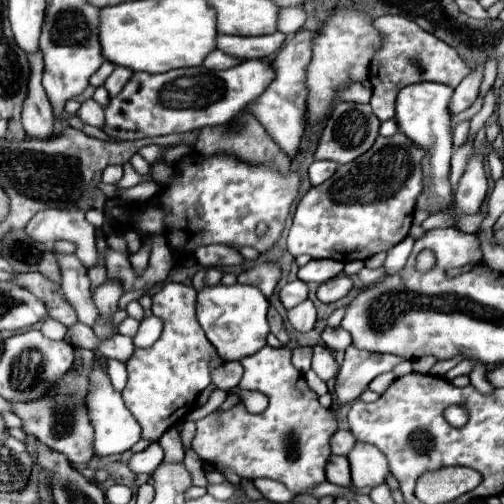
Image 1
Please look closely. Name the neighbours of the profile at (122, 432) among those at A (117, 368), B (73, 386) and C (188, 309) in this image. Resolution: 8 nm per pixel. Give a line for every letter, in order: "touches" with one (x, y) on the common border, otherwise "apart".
A: touches (111, 383)
B: touches (87, 407)
C: touches (133, 417)

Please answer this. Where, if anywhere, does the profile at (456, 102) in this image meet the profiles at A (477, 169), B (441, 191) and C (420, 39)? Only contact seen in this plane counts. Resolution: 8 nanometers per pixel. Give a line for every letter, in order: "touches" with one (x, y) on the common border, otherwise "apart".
A: apart
B: touches (449, 103)
C: touches (464, 78)

